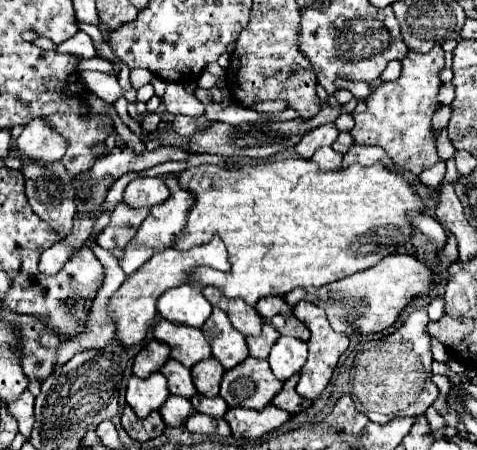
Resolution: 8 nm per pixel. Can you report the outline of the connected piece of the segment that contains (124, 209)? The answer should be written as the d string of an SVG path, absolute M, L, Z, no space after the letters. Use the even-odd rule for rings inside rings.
M118 203L110 217L108 227L98 237L98 245L114 253L116 259L122 259L124 247L136 235L140 223L148 217L148 211L150 209L132 209L126 203Z

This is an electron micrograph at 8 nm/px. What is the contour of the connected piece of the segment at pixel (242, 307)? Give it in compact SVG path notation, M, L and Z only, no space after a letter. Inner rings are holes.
M206 287L204 297L218 309L224 309L230 323L242 333L242 335L260 335L264 319L258 315L258 311L250 305L246 305L242 299L228 299L218 287Z

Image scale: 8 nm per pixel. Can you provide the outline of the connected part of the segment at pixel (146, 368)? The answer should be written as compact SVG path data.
M152 339L152 341L136 355L134 367L132 367L134 375L144 379L144 377L148 377L150 373L158 371L158 367L164 365L164 361L170 357L168 351L170 351L170 349L166 347L166 343Z

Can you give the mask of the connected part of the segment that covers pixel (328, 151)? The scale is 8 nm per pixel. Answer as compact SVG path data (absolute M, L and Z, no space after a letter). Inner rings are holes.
M320 147L314 155L312 161L316 161L324 171L338 171L342 169L342 155L336 153L332 147Z

